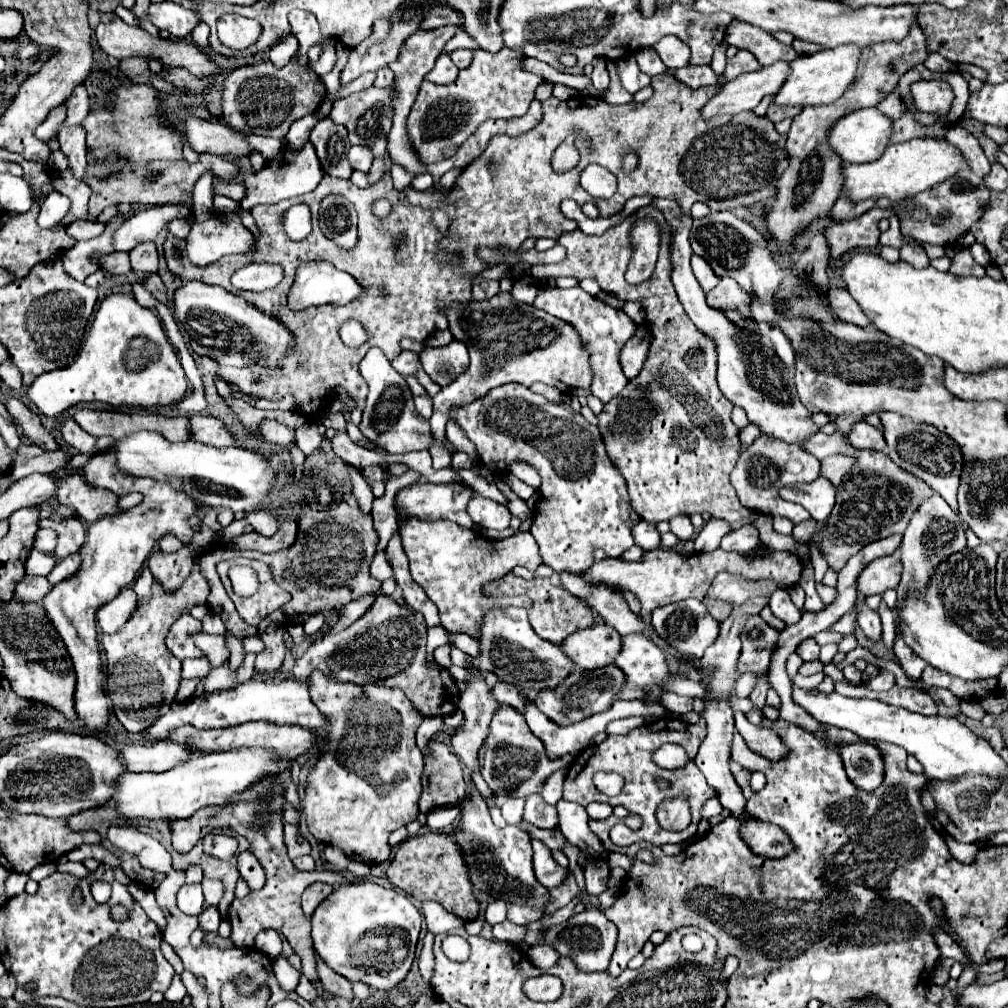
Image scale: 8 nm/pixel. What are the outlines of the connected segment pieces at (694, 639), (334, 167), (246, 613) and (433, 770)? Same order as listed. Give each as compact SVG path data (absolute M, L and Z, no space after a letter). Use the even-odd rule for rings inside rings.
M684 599L684 601L672 603L672 605L654 609L652 611L652 627L664 641L668 641L668 645L678 649L680 653L694 655L694 657L702 657L706 647L710 647L712 641L716 641L716 637L718 637L718 621L712 619L708 615L706 607L696 599Z
M330 119L318 121L312 129L310 141L316 149L316 155L320 157L320 165L324 169L324 175L338 177L338 179L350 179L352 167L348 165L348 133L344 125L334 125Z
M238 557L230 559L230 562L220 561L216 565L216 571L226 587L226 593L230 595L230 599L236 605L236 611L240 615L242 621L246 621L248 625L258 625L268 613L280 609L284 603L288 603L291 595L279 588L278 584L273 580L269 567L258 560L248 559L245 557ZM237 564L251 565L252 568L259 574L259 587L256 595L240 601L240 597L236 593L232 593L231 581L228 578L228 571L230 567Z
M430 741L432 757L424 759L424 789L420 811L430 813L440 805L460 805L466 799L466 779L460 759L446 743Z

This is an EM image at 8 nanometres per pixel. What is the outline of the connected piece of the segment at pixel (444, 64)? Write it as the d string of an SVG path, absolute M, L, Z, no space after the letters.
M442 53L442 55L436 59L434 69L426 75L426 79L432 81L432 83L448 85L448 83L452 83L452 81L456 79L456 75L458 75L458 67L452 63L452 59L450 59L448 53Z

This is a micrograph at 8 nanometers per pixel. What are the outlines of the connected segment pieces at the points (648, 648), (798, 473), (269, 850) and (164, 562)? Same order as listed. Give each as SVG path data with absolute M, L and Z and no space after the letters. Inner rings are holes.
M630 633L624 637L624 647L616 659L616 667L624 671L626 675L626 685L632 689L644 689L650 685L662 685L669 691L679 695L687 695L692 698L698 697L703 699L707 695L707 689L699 681L691 678L680 678L671 676L669 673L668 665L666 663L666 654L660 647L656 647L650 641L650 635L644 633Z
M758 437L746 451L740 453L738 463L730 475L730 481L744 507L766 513L766 515L782 515L782 517L792 519L794 523L802 523L810 519L810 515L800 505L786 503L778 495L778 491L790 483L814 481L818 475L820 475L820 461L808 451L804 451L800 445L788 445L772 437Z
M280 779L260 781L258 785L254 785L254 789L246 789L240 797L234 797L226 805L204 807L200 811L196 811L192 817L188 817L184 821L176 821L172 825L172 843L178 853L188 853L200 839L202 827L216 827L216 829L228 827L228 829L234 829L238 835L246 837L250 841L250 851L258 853L258 859L266 871L266 883L256 894L248 894L242 899L235 898L231 903L230 909L228 909L228 921L232 925L230 939L236 947L252 947L254 937L262 929L280 931L286 937L286 941L290 943L290 947L302 957L302 973L314 983L314 981L318 981L316 953L314 953L312 939L310 939L310 919L304 917L304 913L302 913L300 895L308 885L312 885L316 881L322 881L322 883L328 883L334 887L350 883L350 881L334 871L314 869L314 871L304 873L292 865L290 857L286 855L286 845L282 839L282 803L284 803L284 789L282 789Z
M184 545L174 555L154 551L148 559L148 569L154 581L160 581L160 585L164 585L164 591L172 593L172 589L178 589L186 581L194 561L196 561L196 553L192 553L190 547Z

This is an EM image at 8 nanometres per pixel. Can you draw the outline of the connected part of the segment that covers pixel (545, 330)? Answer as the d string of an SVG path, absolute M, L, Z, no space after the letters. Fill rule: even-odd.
M498 293L490 301L482 301L482 303L468 301L450 307L448 329L452 331L452 337L456 341L464 341L464 345L468 347L470 367L462 375L458 375L454 383L444 387L434 397L434 413L430 417L432 435L434 435L434 445L430 449L430 455L434 461L434 469L444 467L442 439L444 439L444 427L450 419L450 409L464 407L474 399L484 397L492 387L512 381L530 387L532 383L540 381L558 387L564 395L574 395L574 397L592 395L590 393L592 373L588 365L588 353L580 345L576 329L554 317L528 317L528 311L524 307L522 313L516 313L516 307L518 305L512 301L510 293ZM494 319L496 319L496 331L494 331ZM514 353L520 353L520 357L506 357Z

